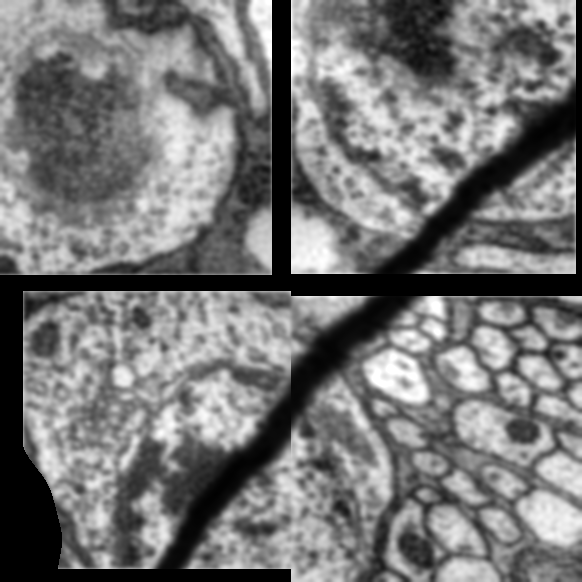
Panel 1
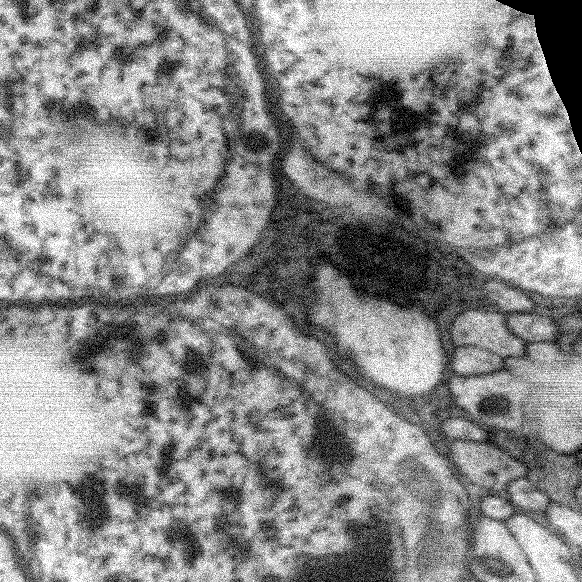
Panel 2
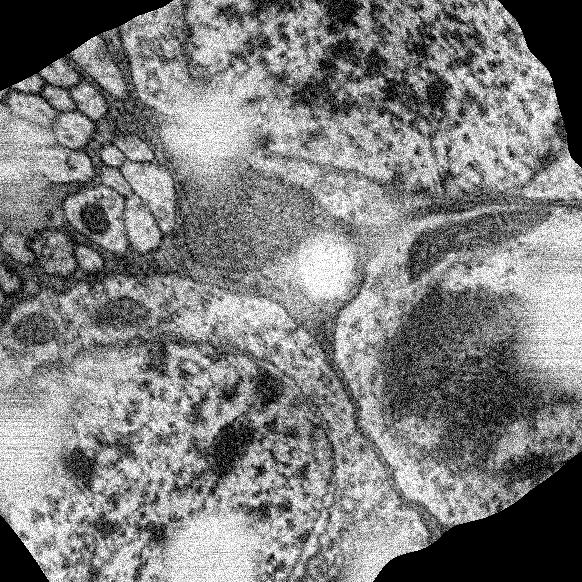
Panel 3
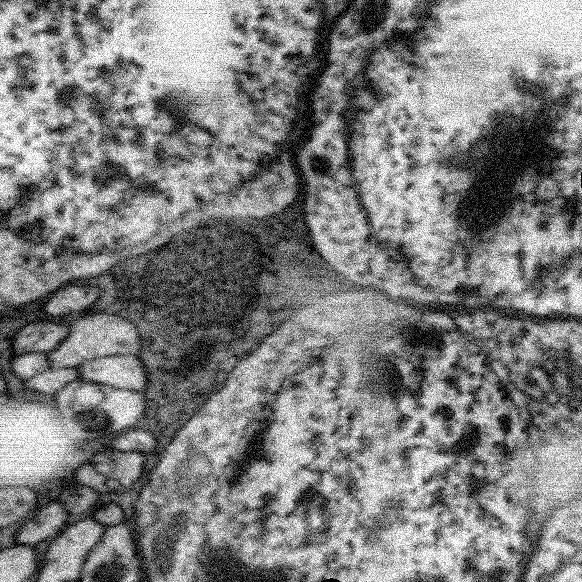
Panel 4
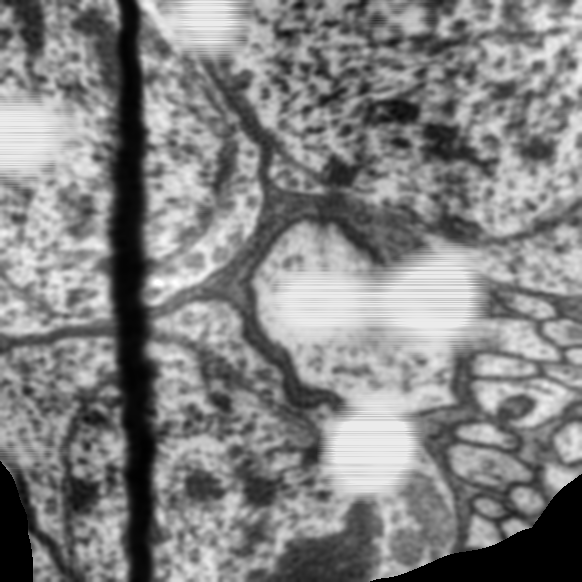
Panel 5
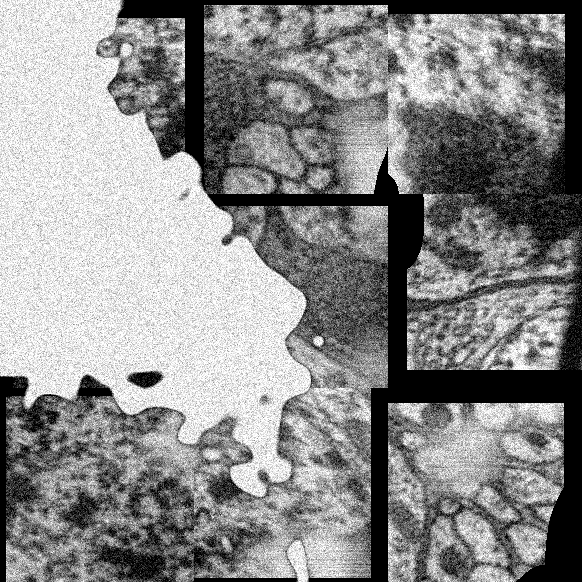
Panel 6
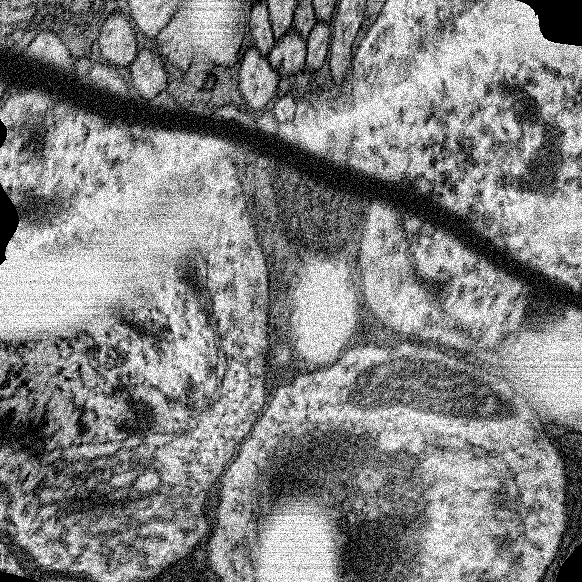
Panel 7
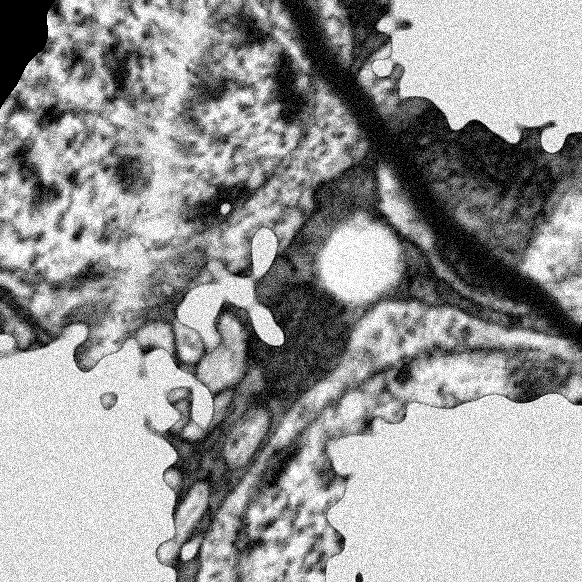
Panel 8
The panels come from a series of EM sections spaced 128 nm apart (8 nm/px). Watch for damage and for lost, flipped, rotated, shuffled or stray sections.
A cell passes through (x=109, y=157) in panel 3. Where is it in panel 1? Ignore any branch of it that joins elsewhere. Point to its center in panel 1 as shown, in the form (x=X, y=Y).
(x=439, y=331)

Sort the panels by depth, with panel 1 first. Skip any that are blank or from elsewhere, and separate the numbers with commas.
1, 8, 7, 3, 6, 4, 2, 5

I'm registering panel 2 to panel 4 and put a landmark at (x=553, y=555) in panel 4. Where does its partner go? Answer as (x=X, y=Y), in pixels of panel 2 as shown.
(x=9, y=574)

